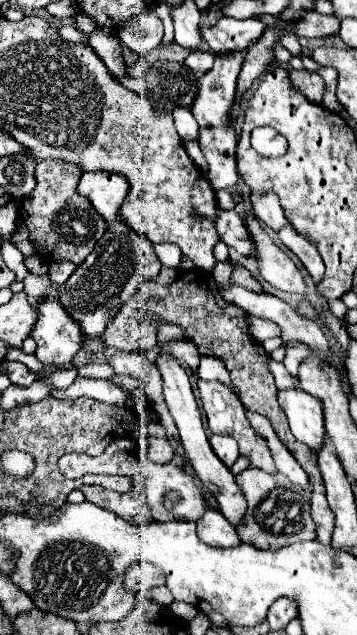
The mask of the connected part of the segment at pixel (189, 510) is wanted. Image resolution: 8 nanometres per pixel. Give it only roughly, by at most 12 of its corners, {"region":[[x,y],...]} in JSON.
{"region":[[183,459],[147,463],[145,495],[155,523],[199,521],[205,501]]}

